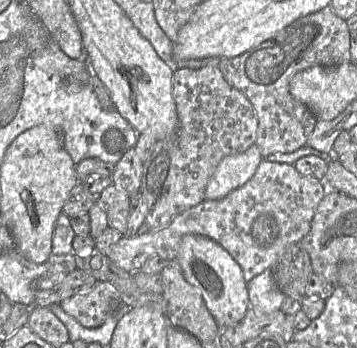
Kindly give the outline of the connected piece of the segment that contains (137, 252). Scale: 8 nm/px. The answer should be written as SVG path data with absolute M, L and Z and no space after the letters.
M262 160L254 175L241 187L235 189L220 200L205 200L177 215L170 225L159 231L149 231L132 237L123 235L112 246L108 257L122 270L132 274L140 271L151 257L160 256L165 260L177 258L183 236L196 234L208 237L219 243L240 265L246 282L265 270L271 269L278 254L292 243L300 242L310 231L318 204L329 188L313 178L301 175L293 165Z

